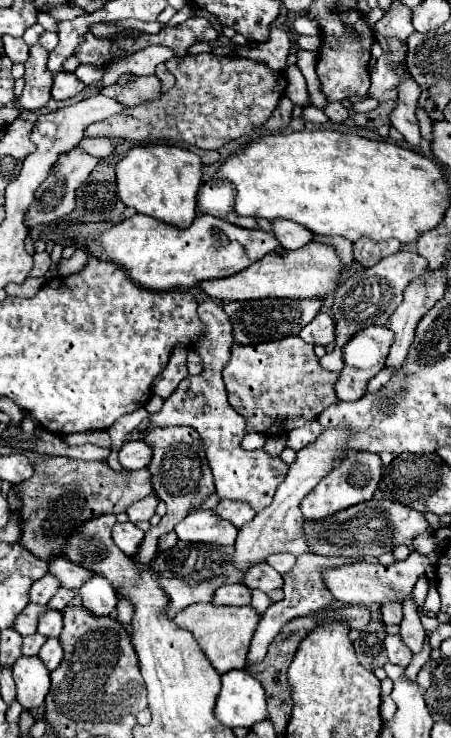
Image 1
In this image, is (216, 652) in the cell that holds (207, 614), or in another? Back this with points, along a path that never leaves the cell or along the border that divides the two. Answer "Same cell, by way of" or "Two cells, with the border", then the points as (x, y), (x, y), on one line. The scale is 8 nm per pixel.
Same cell, by way of (218, 634)

